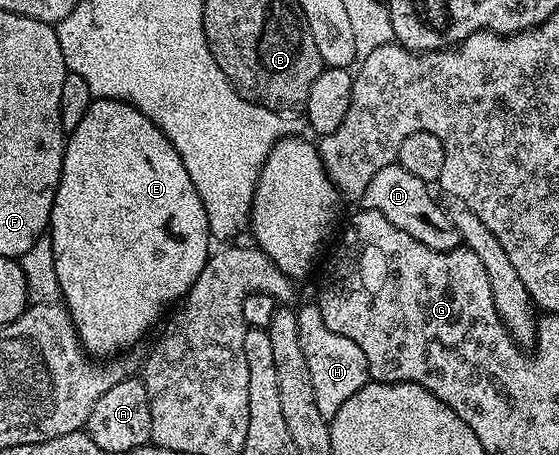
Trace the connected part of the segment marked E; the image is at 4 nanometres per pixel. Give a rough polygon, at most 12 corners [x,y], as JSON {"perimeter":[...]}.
{"perimeter":[[127,101],[68,130],[49,216],[86,354],[211,256],[179,151]]}

